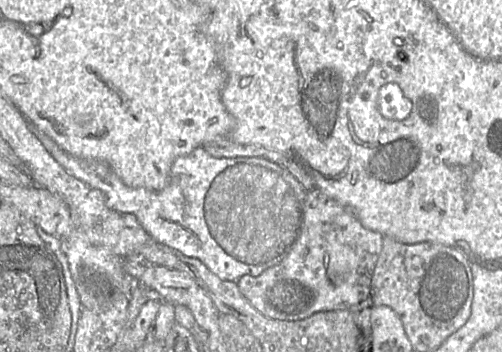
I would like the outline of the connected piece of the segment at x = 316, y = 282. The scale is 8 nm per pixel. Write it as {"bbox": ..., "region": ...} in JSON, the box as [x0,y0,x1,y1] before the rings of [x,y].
{"bbox":[236,188,384,321],"region":[[[313,188],[306,192],[306,198],[303,209],[303,219],[301,220],[301,232],[297,242],[293,245],[288,255],[277,265],[263,271],[258,276],[244,275],[236,283],[241,294],[251,303],[251,305],[264,316],[281,321],[297,321],[305,319],[314,313],[321,311],[341,311],[350,310],[356,307],[362,301],[371,296],[371,286],[377,261],[383,247],[384,236],[376,231],[364,227],[358,218],[346,207],[337,201],[324,195],[318,188]]]}

